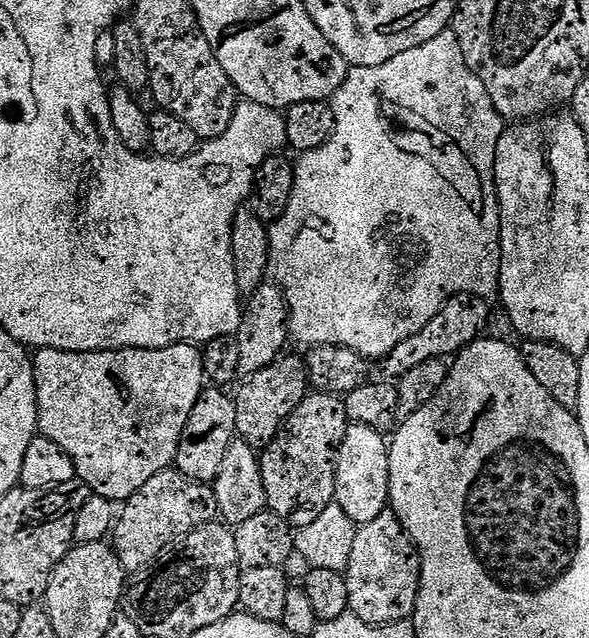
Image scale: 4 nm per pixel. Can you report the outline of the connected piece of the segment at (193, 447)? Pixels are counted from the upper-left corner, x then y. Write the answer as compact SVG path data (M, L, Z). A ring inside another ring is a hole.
M213 385L207 386L196 401L188 417L188 425L184 425L184 433L178 442L178 452L174 458L176 469L181 475L187 475L198 483L213 484L215 477L220 473L220 465L224 465L224 453L228 453L228 449L236 442L236 405L234 399L226 394L225 390Z

